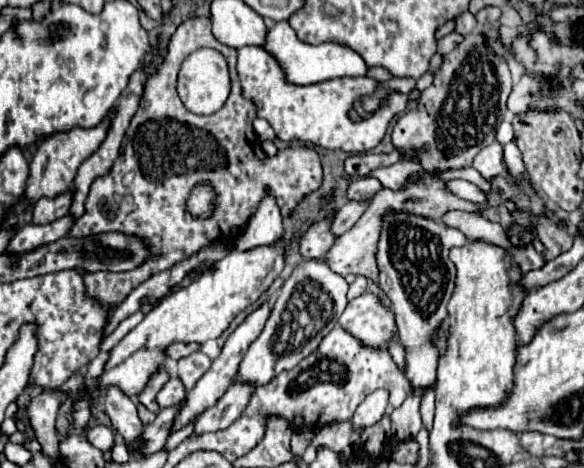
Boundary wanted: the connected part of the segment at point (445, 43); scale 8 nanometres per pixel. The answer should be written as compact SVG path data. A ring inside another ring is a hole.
M451 32L451 34L447 34L447 36L443 36L439 42L437 42L437 52L441 54L441 56L445 56L445 54L449 54L457 44L461 44L461 40L463 40L463 36L461 34L457 34L457 32Z

